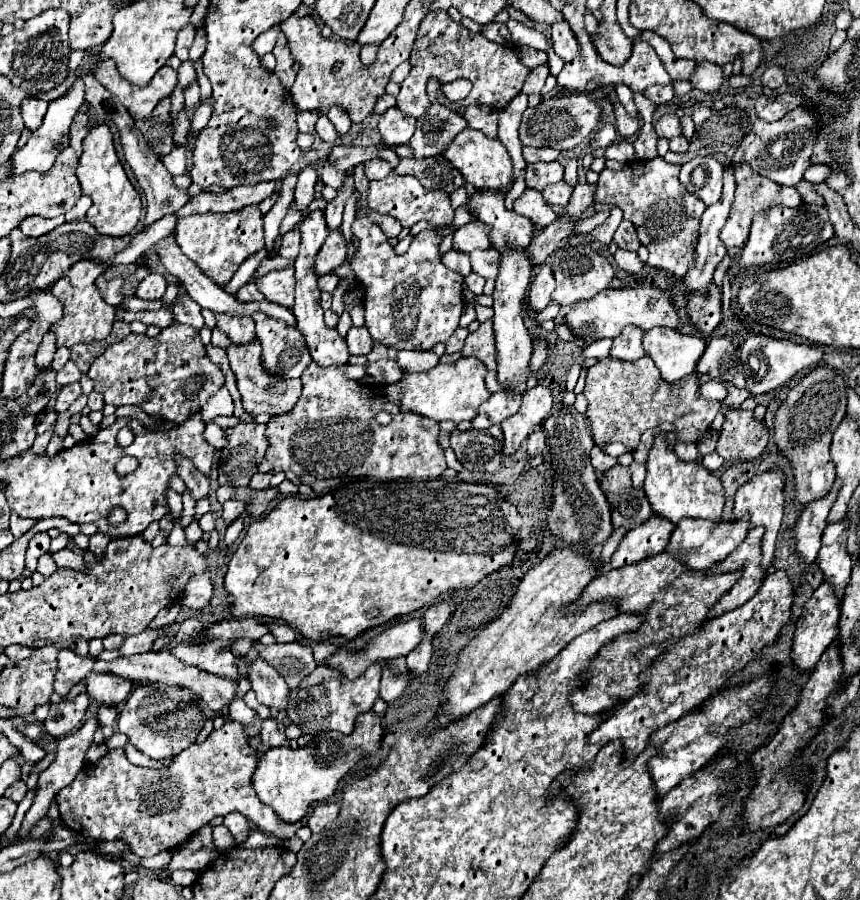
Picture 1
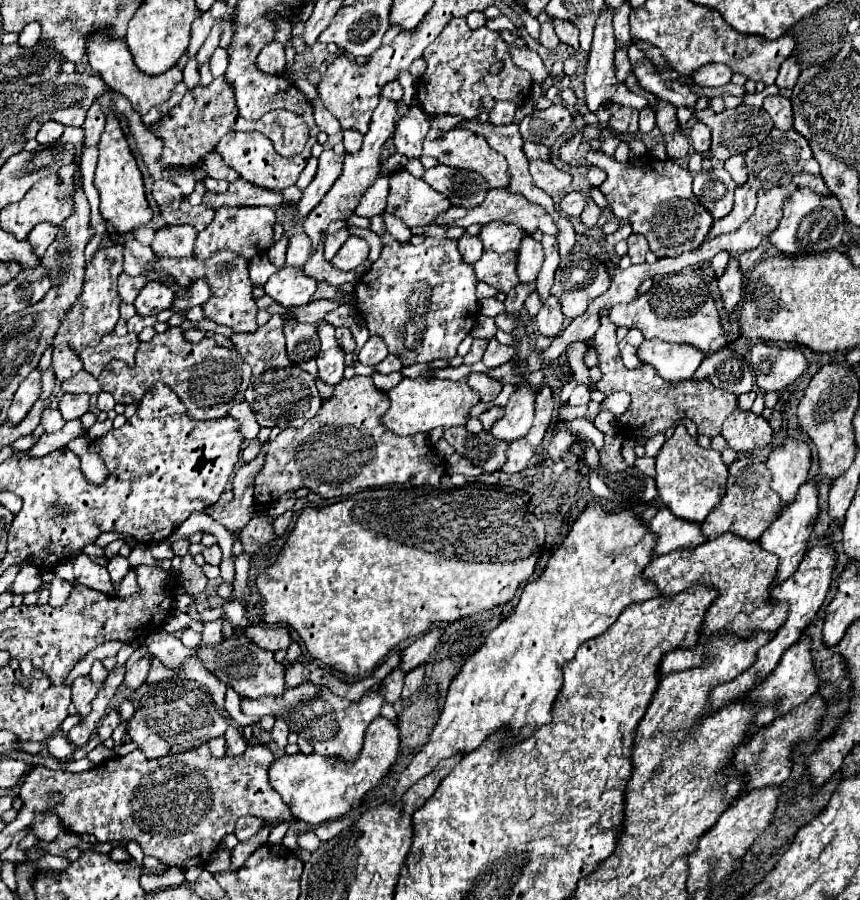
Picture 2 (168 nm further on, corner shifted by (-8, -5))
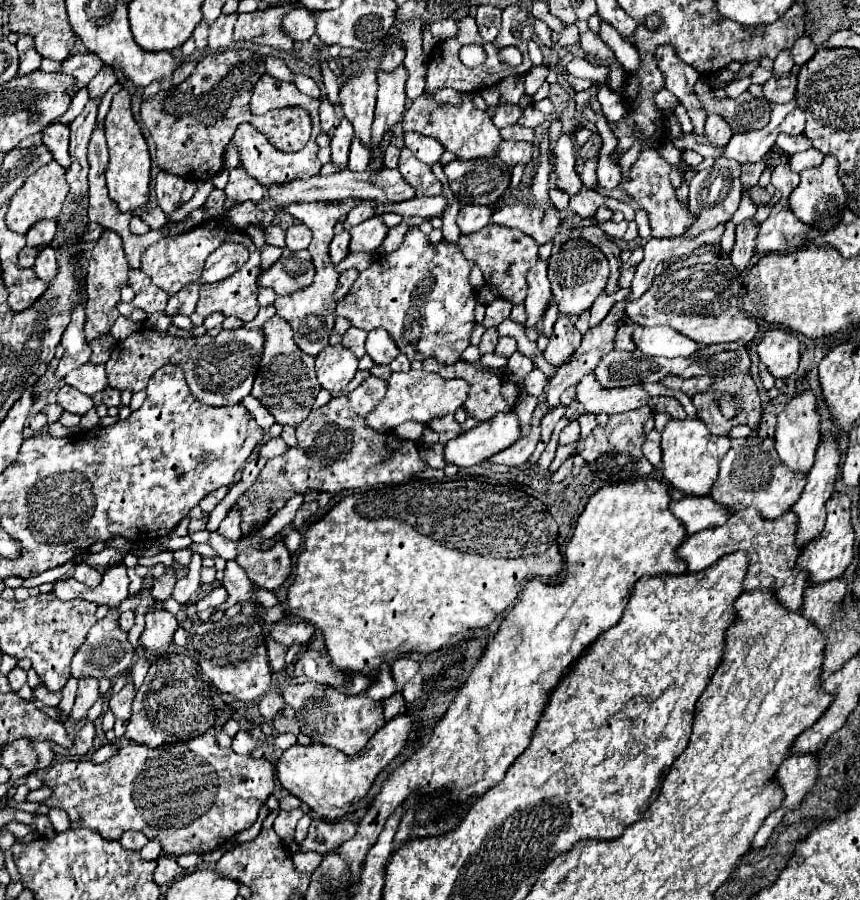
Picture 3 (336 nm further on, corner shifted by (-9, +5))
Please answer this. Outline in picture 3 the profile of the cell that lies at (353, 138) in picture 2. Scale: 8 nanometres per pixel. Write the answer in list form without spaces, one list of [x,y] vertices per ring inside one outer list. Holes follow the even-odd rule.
[[[354,137],[352,145],[350,145],[348,169],[352,169],[352,171],[364,171],[364,169],[368,169],[368,161],[370,161],[368,147],[358,137]]]

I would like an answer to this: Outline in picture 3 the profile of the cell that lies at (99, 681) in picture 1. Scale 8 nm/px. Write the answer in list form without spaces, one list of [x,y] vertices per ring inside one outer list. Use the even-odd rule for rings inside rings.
[[[158,603],[146,615],[146,629],[140,635],[140,647],[152,657],[160,657],[162,653],[168,651],[176,627],[178,627],[176,617],[168,611],[164,611],[162,605]]]

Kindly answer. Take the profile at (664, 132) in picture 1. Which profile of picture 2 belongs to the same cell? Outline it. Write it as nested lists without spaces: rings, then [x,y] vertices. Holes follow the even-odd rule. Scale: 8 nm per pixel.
[[[697,121],[689,133],[689,141],[691,141],[691,147],[697,151],[697,153],[709,153],[711,149],[711,131],[705,123]]]

